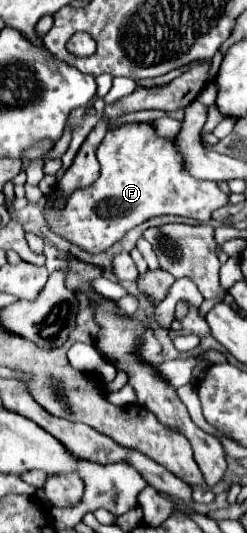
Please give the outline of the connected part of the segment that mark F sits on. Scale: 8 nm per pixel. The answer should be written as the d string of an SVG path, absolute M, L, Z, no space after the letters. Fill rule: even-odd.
M125 124L117 130L109 130L97 148L97 160L101 164L101 174L91 186L77 188L75 192L71 192L65 198L65 204L61 208L49 208L49 206L43 208L43 216L51 232L55 232L59 238L91 254L99 254L107 250L109 246L119 242L131 228L143 224L149 218L175 214L175 216L185 216L185 218L193 218L199 222L207 222L211 220L211 214L217 208L229 202L229 196L223 194L215 182L193 178L185 170L183 156L175 148L175 144L169 138L157 136L155 130L147 124Z

